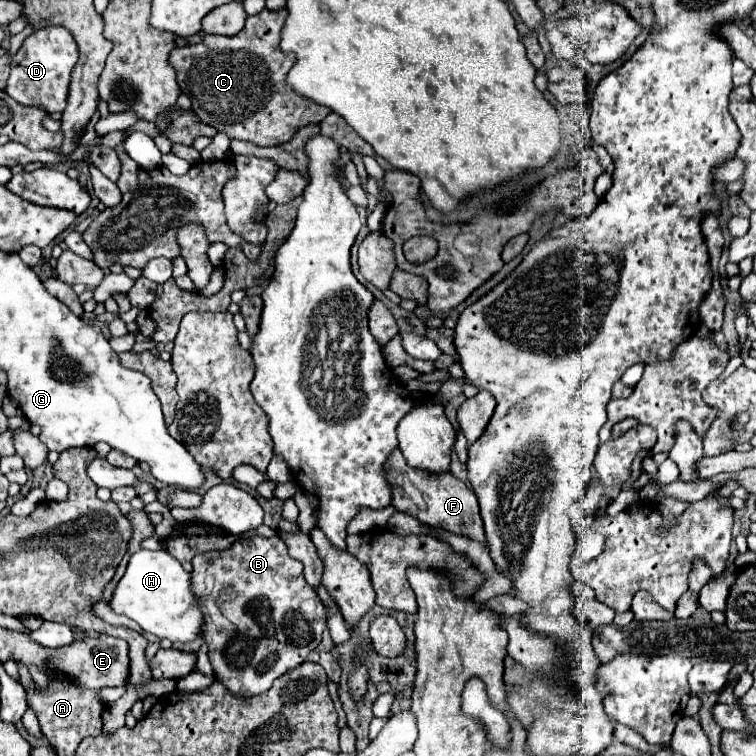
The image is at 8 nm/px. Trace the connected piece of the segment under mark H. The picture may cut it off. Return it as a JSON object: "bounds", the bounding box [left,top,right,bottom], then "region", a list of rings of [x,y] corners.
{"bounds":[109,549,203,641],"region":[[[141,549],[131,555],[129,565],[121,581],[117,583],[109,607],[117,615],[127,615],[141,625],[145,633],[169,641],[193,641],[201,633],[203,615],[193,603],[193,593],[189,591],[191,575],[181,567],[181,563],[167,551],[147,551]]]}

